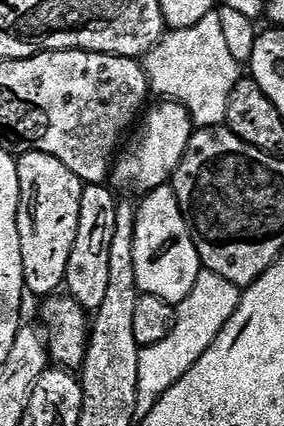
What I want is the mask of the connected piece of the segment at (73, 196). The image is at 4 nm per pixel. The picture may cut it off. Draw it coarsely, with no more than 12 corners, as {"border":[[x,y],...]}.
{"border":[[43,152],[17,157],[25,291],[66,282],[80,178]]}

